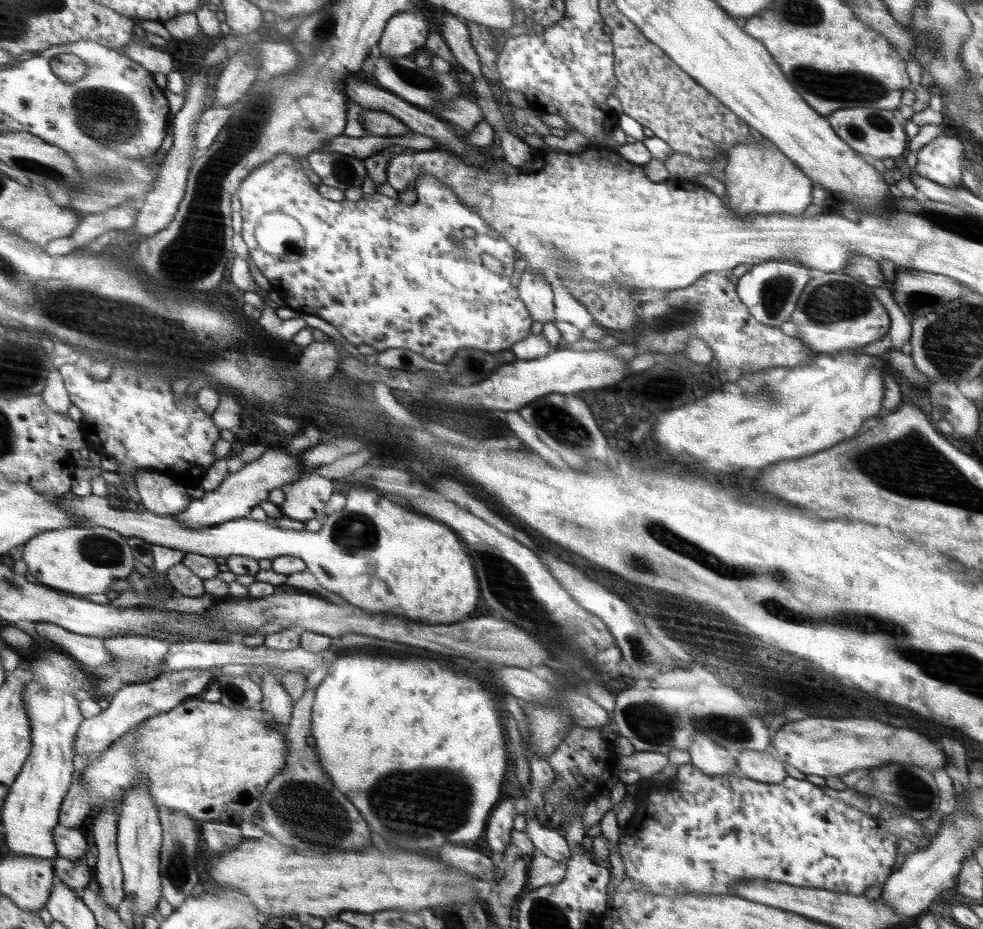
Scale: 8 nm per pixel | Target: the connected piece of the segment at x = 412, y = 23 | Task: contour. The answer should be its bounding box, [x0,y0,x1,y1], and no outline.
[378,7,430,58]

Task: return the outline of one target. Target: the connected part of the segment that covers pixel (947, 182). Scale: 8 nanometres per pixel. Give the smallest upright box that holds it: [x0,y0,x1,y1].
[916,136,964,189]

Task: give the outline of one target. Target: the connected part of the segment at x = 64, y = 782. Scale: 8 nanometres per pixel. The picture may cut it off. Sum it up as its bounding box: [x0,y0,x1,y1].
[3,648,95,859]

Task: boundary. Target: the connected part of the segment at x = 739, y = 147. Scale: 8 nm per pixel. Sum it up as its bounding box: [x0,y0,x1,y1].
[724,137,812,217]

